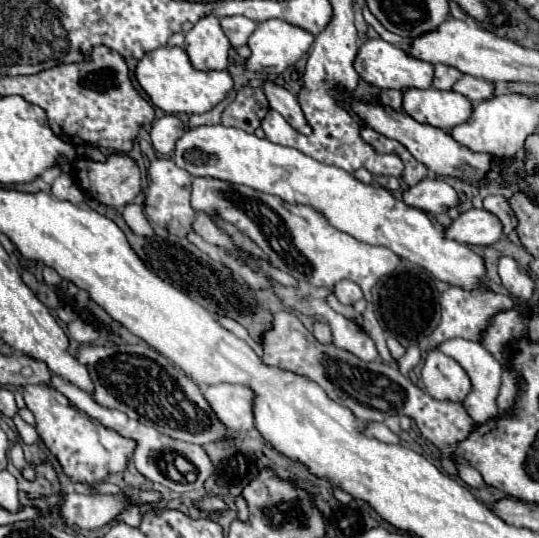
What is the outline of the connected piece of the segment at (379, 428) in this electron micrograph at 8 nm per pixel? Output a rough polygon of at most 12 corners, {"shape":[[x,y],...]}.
{"shape":[[368,423],[366,435],[382,443],[398,443],[398,435],[382,423]]}

